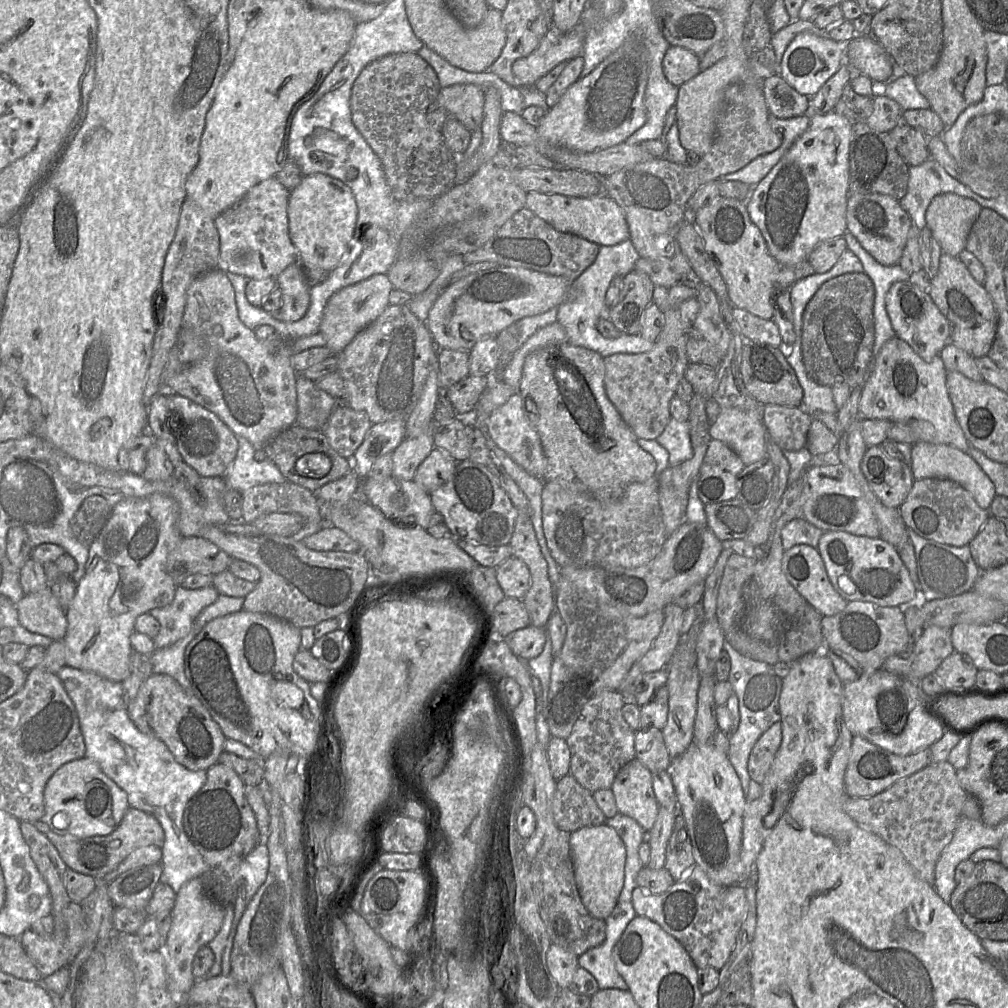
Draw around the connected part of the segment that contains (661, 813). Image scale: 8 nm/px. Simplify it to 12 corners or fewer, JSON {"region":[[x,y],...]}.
{"region":[[660,806],[647,867],[662,869],[677,811]]}

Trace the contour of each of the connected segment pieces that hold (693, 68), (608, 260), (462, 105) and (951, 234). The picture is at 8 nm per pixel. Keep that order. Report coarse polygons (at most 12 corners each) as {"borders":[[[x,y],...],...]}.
{"borders":[[[670,46],[663,72],[680,87],[701,72],[700,57]],[[629,239],[600,246],[572,282],[556,320],[566,342],[603,358],[646,353],[639,334],[608,339],[597,330],[611,281],[639,258]],[[474,84],[441,88],[437,103],[470,132],[480,130],[485,90]],[[954,193],[935,196],[926,227],[957,257],[982,207]]]}

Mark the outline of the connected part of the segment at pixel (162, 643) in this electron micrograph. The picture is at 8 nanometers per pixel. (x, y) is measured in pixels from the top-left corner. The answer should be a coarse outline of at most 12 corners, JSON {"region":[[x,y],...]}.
{"region":[[177,586],[169,605],[149,611],[160,623],[155,650],[185,637],[218,596],[213,586]]}

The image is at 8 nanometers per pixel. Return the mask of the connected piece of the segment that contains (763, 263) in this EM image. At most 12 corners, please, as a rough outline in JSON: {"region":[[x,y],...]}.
{"region":[[719,196],[694,224],[730,304],[773,320],[778,293],[815,274],[770,254],[746,201]]}

